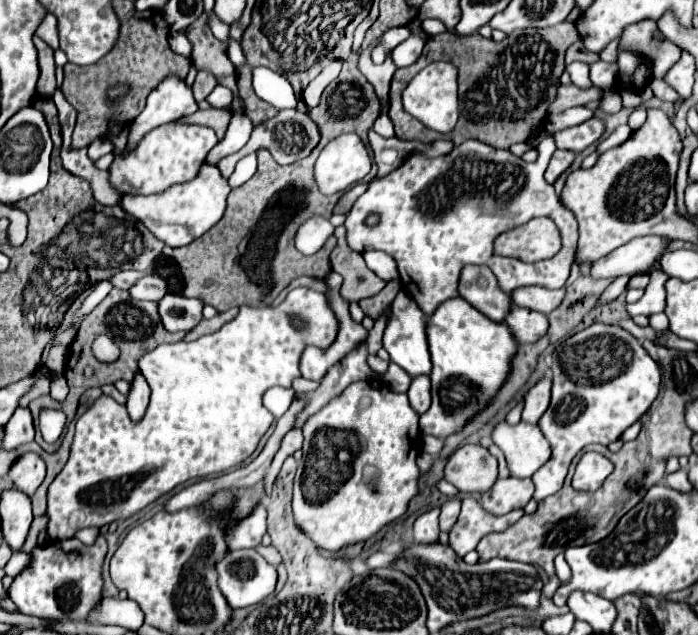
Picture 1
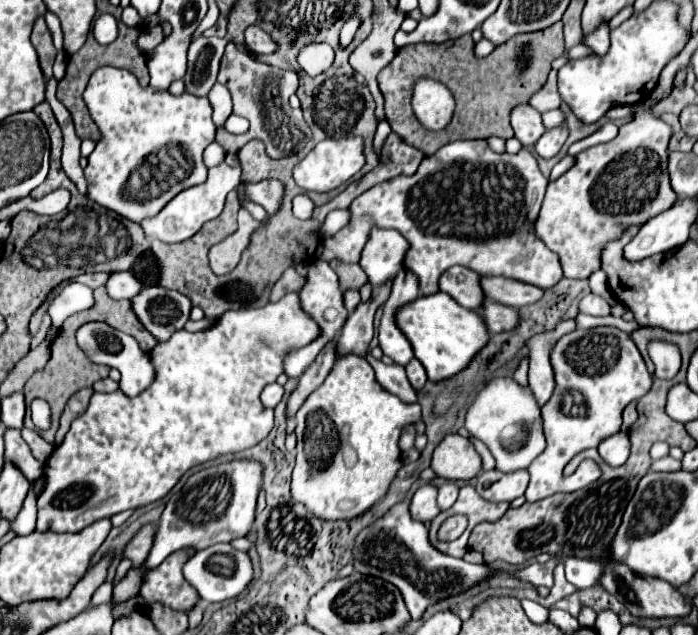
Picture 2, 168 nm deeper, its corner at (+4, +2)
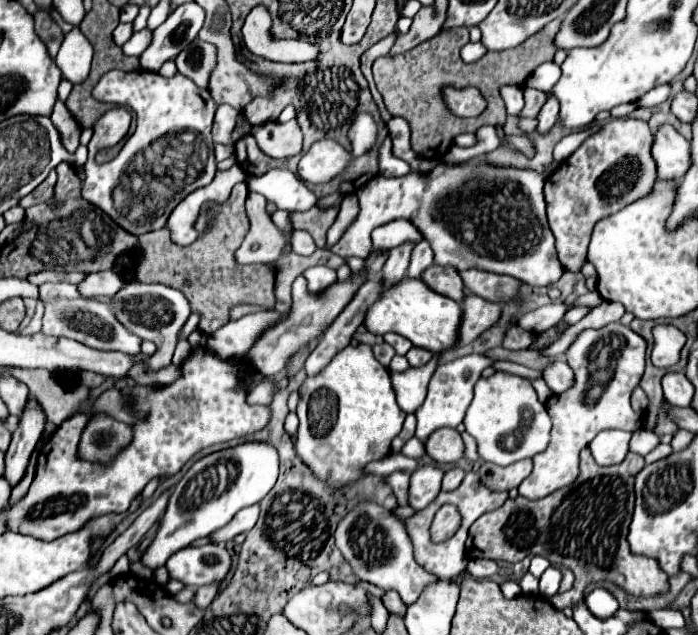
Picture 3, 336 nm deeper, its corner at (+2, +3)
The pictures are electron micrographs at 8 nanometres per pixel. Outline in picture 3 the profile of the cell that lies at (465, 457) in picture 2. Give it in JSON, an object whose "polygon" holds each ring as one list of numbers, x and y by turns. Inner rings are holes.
{"polygon":[[437,429,425,443,427,455,437,463,455,463,463,457,463,441,457,429]]}

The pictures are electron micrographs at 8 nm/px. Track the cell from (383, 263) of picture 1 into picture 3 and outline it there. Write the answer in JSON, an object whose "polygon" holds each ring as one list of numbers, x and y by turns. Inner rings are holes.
{"polygon":[[397,219,397,221,389,221,381,227,377,227,373,231,373,249,383,249,389,251,405,241,421,241,421,233,417,231,417,227,413,227,413,223,409,223,407,219]]}

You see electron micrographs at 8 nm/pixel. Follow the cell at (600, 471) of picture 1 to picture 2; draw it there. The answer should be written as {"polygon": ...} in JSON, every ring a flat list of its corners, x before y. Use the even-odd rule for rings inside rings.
{"polygon":[[609,326,591,330,577,328,559,338,551,352,551,366,555,372,555,390,551,400,541,408,547,448,529,466,531,482,525,492,529,502,537,502,557,492,575,492,593,484,601,476,601,470,593,460,582,461,569,478,563,478,565,464,581,450,595,448,607,436,619,432,623,408,629,402,643,398,651,390,651,380,655,378,649,374,631,336]]}

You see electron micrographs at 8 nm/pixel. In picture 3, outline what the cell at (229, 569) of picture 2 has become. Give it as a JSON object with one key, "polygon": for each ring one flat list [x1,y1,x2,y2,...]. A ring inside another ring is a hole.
{"polygon":[[221,545,185,547,175,551,165,567,171,579,177,579,187,587,201,587,213,581,223,581,231,569,231,557]]}

